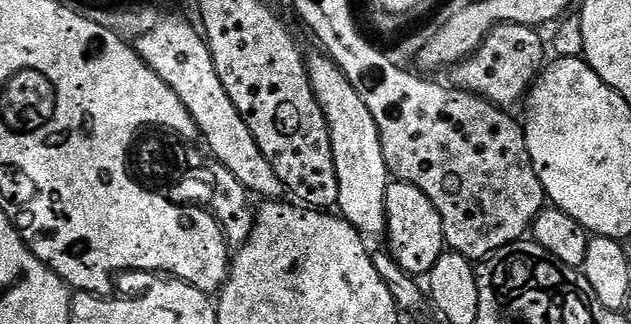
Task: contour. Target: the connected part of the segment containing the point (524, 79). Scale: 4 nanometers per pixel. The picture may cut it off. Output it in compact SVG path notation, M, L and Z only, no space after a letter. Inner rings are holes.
M501 24L491 30L478 51L454 66L454 84L500 107L512 107L524 100L536 77L544 68L540 30L530 25Z

